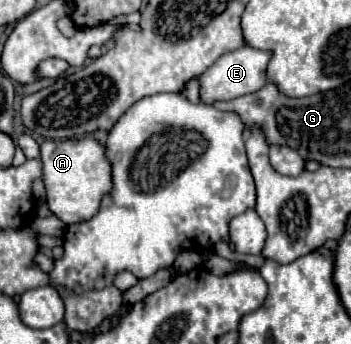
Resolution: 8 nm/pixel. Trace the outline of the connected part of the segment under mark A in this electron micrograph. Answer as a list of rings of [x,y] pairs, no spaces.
[[[92,137],[66,139],[66,141],[44,141],[40,145],[42,157],[42,183],[46,187],[46,203],[52,215],[66,225],[86,221],[96,215],[102,195],[112,187],[110,165],[104,157],[104,145]]]

